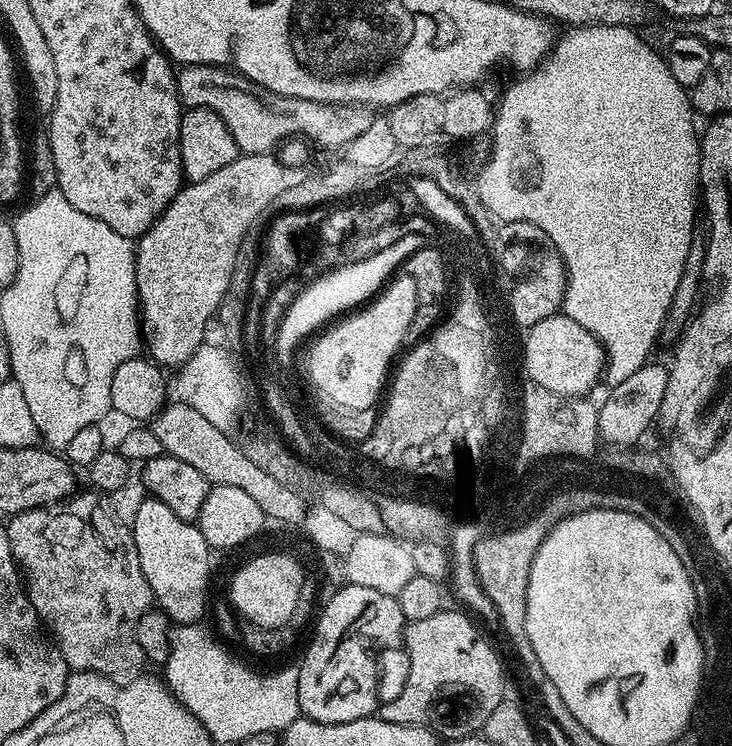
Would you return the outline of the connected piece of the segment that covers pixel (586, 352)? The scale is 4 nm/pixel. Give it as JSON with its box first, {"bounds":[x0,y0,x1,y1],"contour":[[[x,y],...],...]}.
{"bounds":[522,314,606,397],"contour":[[[557,314],[540,320],[526,332],[525,338],[527,339],[524,342],[524,348],[522,344],[523,370],[528,372],[530,378],[538,382],[539,386],[544,386],[546,390],[553,391],[554,394],[564,397],[587,397],[591,393],[591,388],[605,375],[606,357],[599,340],[594,338],[594,334],[590,334],[590,330],[578,326],[578,322],[574,322],[574,318],[566,314]]]}

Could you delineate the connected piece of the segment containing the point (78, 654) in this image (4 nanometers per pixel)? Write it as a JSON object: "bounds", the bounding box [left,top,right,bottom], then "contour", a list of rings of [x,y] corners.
{"bounds":[6,491,154,678],"contour":[[[77,491],[68,499],[61,500],[59,504],[48,504],[44,508],[26,510],[25,512],[19,512],[17,516],[11,517],[6,524],[8,537],[10,538],[10,550],[12,551],[13,560],[16,561],[19,571],[22,573],[28,600],[34,606],[36,615],[40,617],[43,627],[47,629],[56,647],[59,648],[62,658],[68,663],[69,669],[72,672],[95,672],[101,678],[124,678],[135,673],[137,671],[135,668],[139,664],[143,665],[145,663],[142,650],[138,646],[136,631],[138,630],[138,618],[142,618],[142,614],[146,614],[148,609],[153,607],[154,597],[150,586],[146,582],[146,574],[142,574],[142,566],[138,562],[138,550],[134,546],[134,538],[129,525],[127,523],[119,524],[116,521],[115,514],[100,501],[103,499],[95,491],[87,491]]]}

